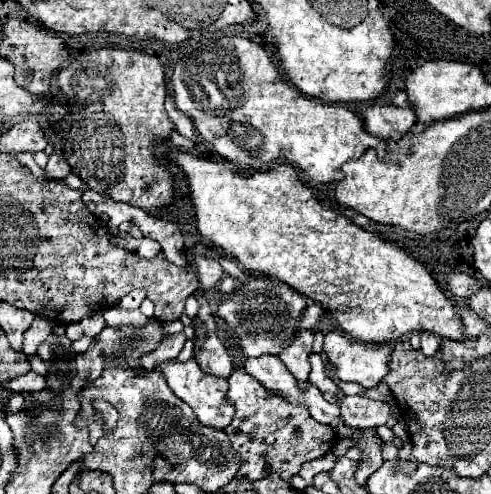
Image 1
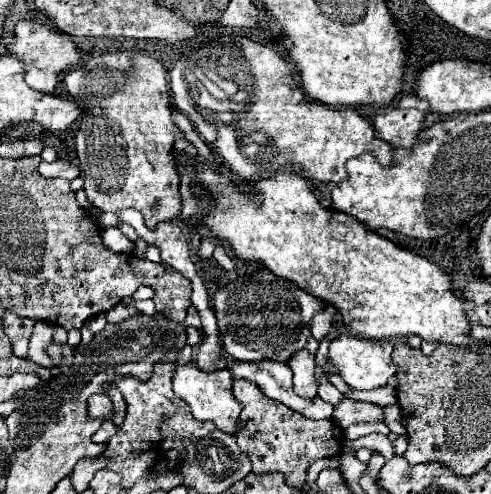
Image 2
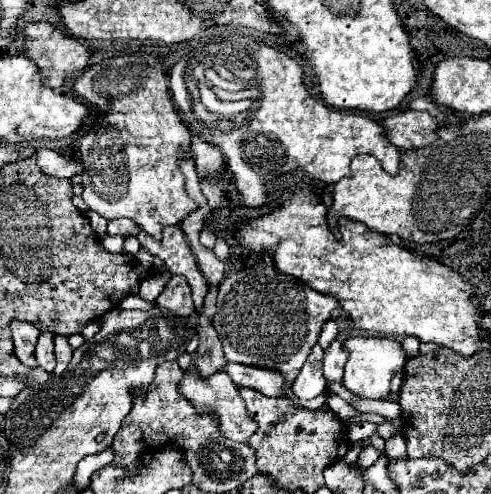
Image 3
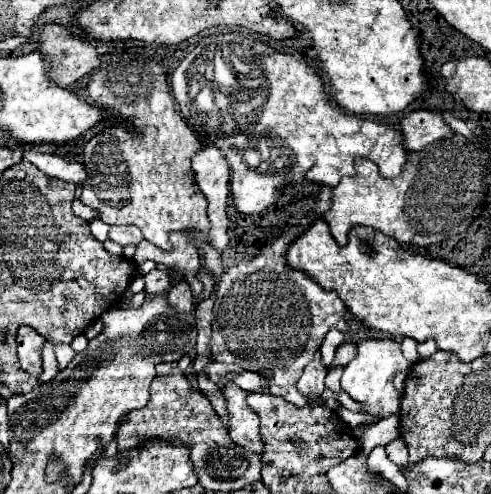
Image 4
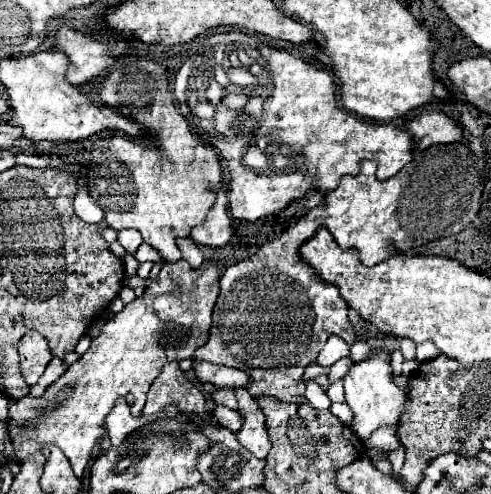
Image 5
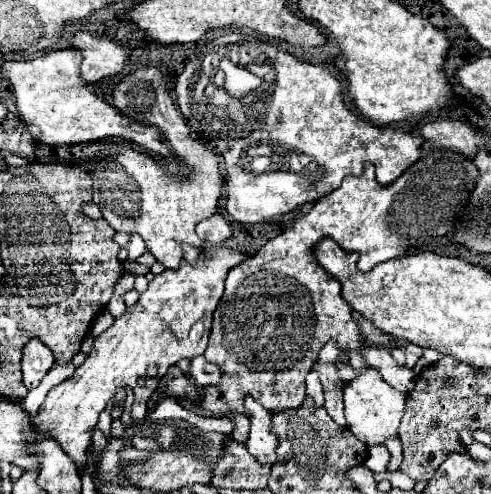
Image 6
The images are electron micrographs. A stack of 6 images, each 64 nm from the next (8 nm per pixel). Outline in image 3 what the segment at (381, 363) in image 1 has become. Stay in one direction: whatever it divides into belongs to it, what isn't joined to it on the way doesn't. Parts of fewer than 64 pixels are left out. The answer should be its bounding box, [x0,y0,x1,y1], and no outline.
[342,337,406,400]

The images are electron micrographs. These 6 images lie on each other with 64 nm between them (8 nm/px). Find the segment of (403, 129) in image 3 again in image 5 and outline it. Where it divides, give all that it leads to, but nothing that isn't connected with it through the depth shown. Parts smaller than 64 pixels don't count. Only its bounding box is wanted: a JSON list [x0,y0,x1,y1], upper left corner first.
[408,112,466,150]

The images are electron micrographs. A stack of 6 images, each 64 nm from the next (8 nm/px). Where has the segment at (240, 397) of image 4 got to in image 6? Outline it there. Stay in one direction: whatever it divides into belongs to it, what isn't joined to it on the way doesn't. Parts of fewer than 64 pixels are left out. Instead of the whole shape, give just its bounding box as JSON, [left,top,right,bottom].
[244,398,278,466]

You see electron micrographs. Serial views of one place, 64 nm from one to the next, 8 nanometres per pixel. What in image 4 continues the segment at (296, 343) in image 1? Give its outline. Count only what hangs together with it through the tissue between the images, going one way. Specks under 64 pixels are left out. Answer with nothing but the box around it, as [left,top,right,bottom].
[298,352,326,396]

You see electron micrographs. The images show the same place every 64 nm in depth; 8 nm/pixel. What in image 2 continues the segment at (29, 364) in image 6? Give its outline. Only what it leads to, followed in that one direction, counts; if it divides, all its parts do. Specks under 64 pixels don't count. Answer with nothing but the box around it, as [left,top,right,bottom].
[4,312,34,358]

